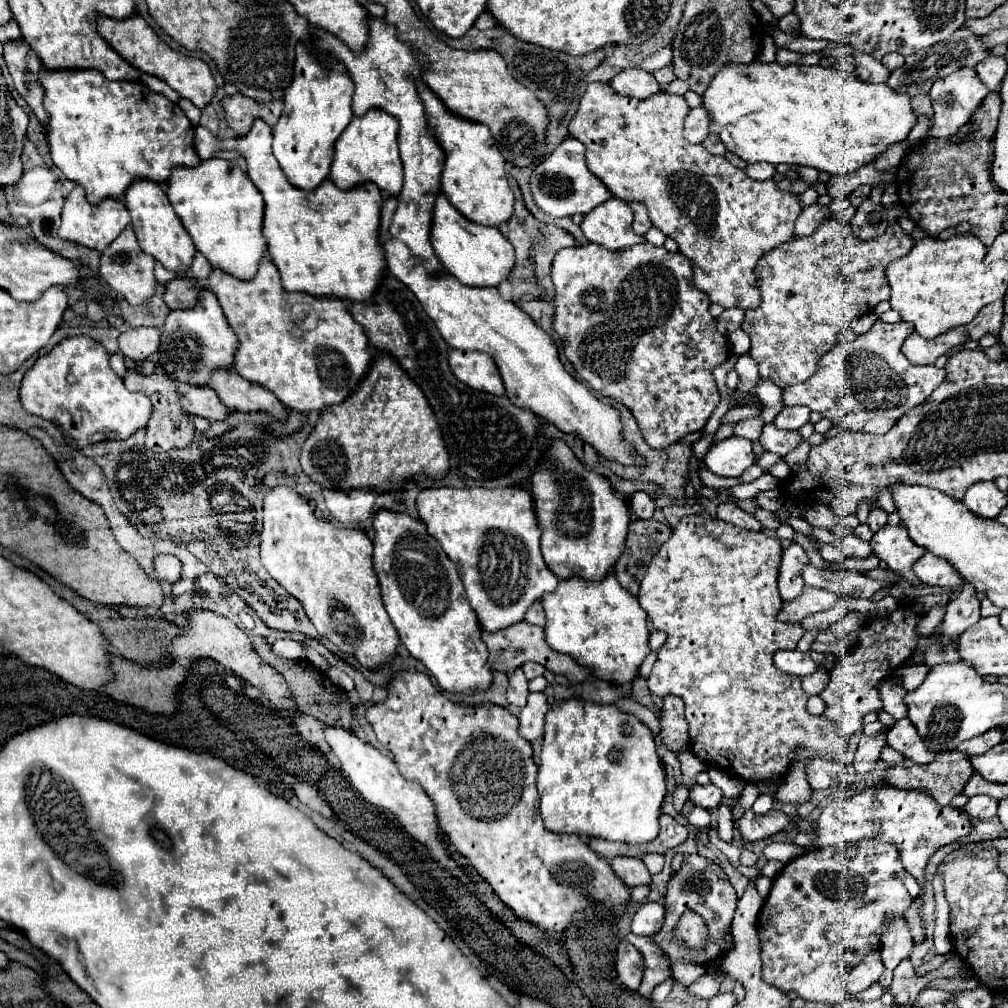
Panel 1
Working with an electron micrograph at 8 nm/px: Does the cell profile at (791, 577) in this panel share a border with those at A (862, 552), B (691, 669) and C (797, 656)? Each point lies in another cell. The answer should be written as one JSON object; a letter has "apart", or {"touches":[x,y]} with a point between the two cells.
{"A":"apart","B":{"touches":[778,575]},"C":"apart"}

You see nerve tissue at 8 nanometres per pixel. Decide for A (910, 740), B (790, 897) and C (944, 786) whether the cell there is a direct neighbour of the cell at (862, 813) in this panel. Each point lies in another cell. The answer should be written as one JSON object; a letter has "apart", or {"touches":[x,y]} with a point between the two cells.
{"A":"apart","B":{"touches":[891,844]},"C":{"touches":[922,791]}}

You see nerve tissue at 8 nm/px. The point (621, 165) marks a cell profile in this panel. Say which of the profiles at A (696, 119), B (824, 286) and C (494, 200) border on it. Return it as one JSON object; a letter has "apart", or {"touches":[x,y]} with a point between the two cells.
{"A":{"touches":[685,135]},"B":{"touches":[756,274]},"C":"apart"}

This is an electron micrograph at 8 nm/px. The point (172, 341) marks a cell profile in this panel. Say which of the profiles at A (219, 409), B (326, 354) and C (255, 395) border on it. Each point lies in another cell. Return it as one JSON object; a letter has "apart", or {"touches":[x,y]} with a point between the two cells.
{"A":{"touches":[192,385]},"B":{"touches":[227,322]},"C":{"touches":[216,370]}}

